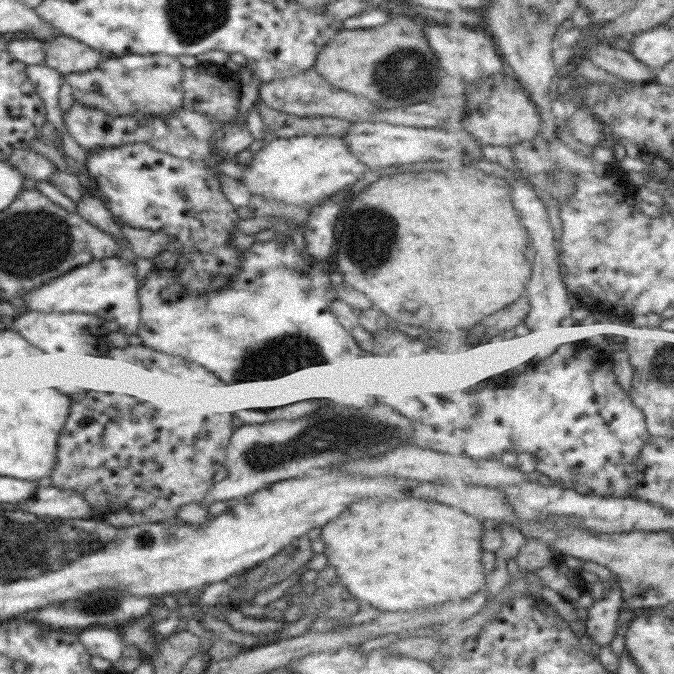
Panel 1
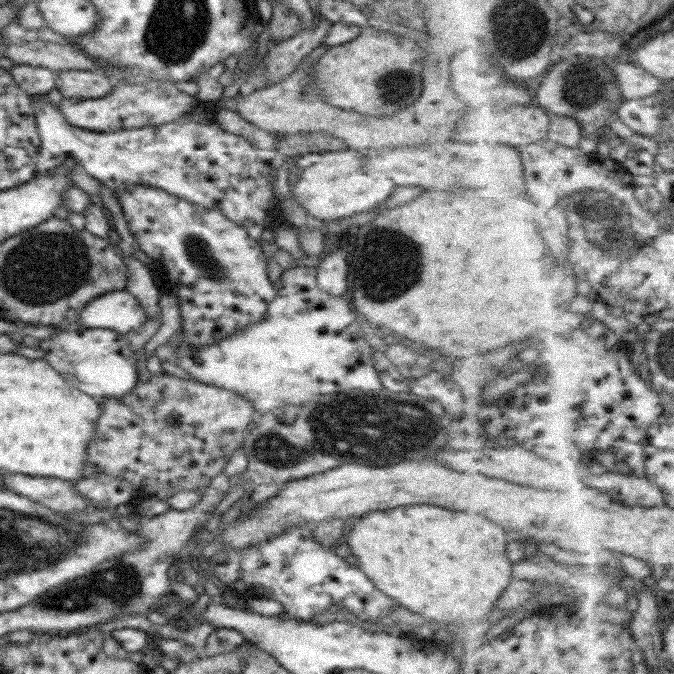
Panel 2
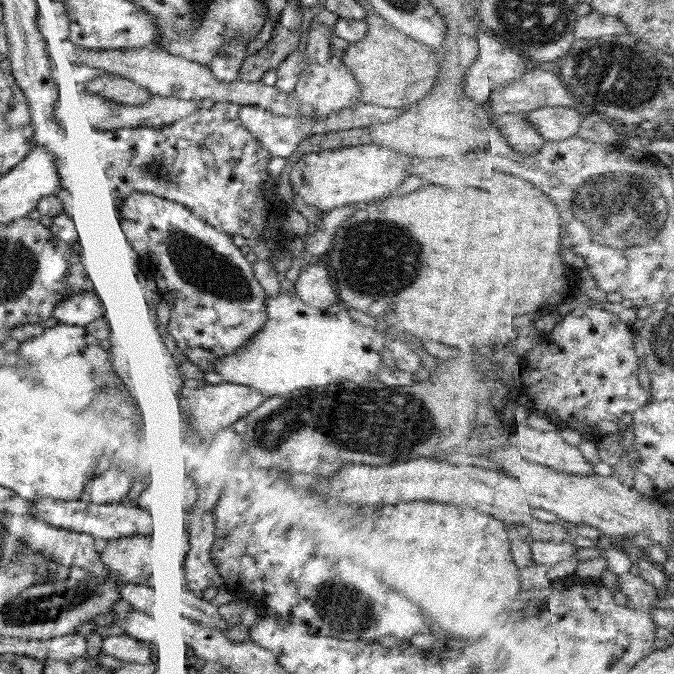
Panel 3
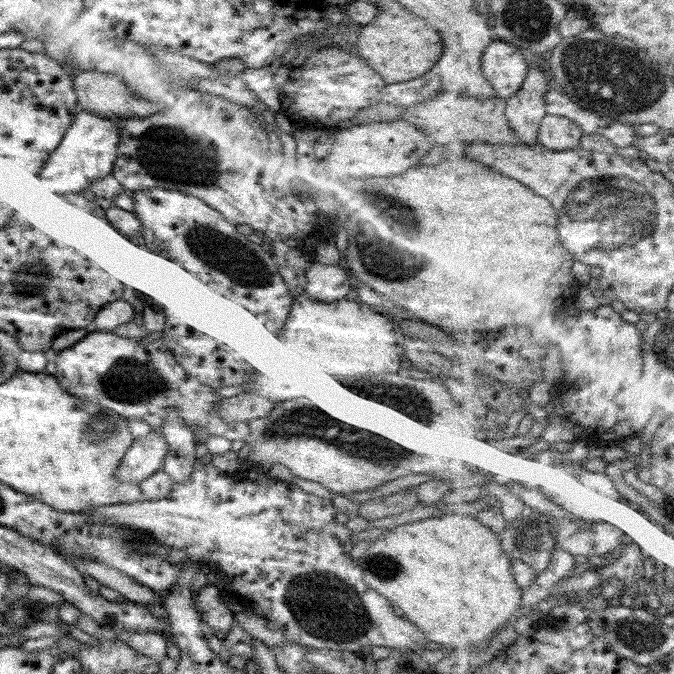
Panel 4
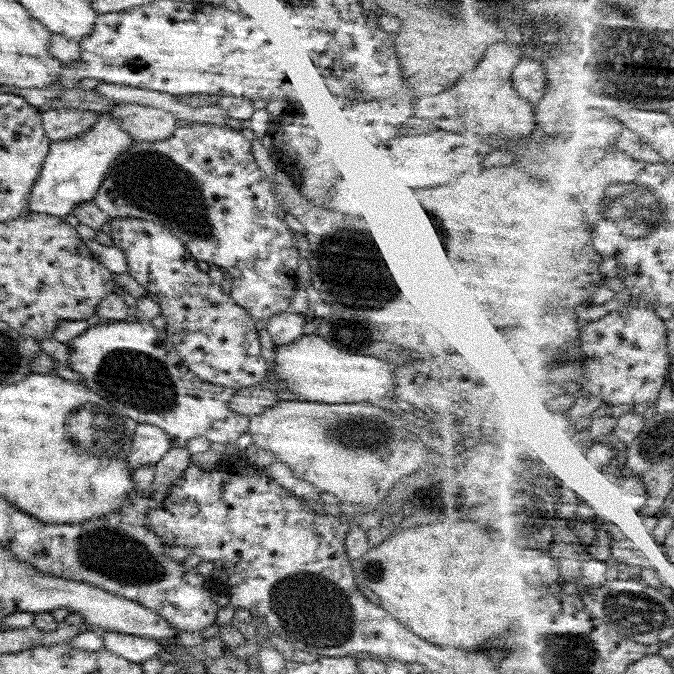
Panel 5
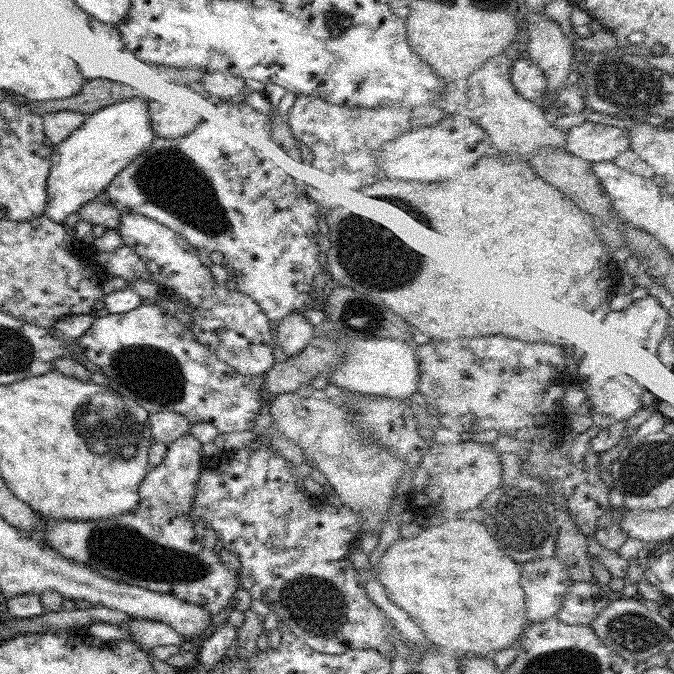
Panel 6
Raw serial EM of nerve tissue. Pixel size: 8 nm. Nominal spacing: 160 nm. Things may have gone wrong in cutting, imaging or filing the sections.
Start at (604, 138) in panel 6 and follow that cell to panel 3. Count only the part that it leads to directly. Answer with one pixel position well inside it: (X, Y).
(555, 123)

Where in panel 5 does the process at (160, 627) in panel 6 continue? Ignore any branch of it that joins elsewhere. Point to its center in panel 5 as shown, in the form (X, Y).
(136, 650)

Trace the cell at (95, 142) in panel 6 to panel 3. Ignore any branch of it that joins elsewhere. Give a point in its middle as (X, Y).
(13, 195)

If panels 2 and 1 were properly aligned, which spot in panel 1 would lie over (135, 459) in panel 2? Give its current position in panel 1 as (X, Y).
(120, 464)

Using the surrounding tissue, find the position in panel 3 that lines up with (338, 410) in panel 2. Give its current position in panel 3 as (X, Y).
(332, 404)

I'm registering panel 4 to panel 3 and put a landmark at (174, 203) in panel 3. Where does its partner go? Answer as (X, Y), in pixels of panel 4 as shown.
(186, 189)

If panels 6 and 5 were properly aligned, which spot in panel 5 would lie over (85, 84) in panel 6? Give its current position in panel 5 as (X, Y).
(80, 90)

